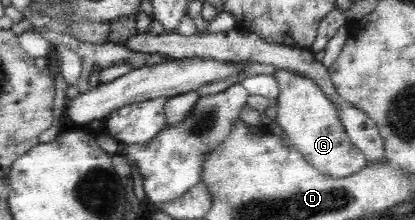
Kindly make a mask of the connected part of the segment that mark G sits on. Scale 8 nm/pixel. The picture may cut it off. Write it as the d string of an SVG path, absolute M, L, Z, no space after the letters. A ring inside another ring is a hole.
M276 70L280 95L277 97L277 124L283 128L285 137L296 145L297 151L319 172L329 177L349 177L367 165L365 156L352 143L340 119L335 102L309 77L284 70Z

